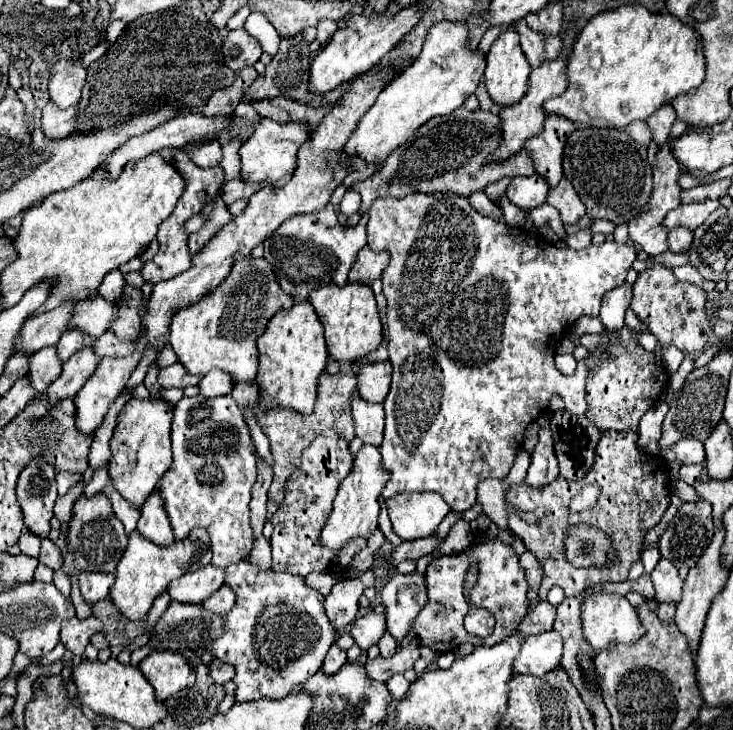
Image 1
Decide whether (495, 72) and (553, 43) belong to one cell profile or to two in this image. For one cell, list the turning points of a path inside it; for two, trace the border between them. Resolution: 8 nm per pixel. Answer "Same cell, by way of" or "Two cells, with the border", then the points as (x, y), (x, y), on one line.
Two cells, with the border (513, 25), (518, 33), (522, 52), (524, 52), (524, 56), (528, 59), (532, 70)

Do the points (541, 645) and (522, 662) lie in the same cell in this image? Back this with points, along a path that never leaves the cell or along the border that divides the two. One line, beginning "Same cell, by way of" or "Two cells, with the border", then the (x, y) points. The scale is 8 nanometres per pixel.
Same cell, by way of (531, 651)

